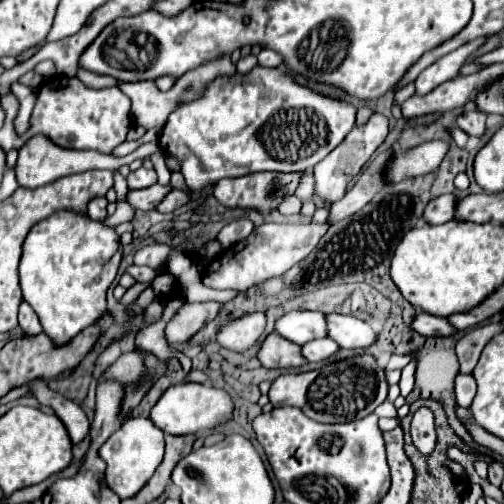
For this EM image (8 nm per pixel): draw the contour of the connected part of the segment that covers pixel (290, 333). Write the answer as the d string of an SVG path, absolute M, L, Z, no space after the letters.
M292 310L276 320L274 332L294 344L306 344L312 338L326 336L326 316L322 312Z

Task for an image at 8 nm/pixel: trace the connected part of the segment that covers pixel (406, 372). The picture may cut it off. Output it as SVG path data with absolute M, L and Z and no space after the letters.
M412 360L404 370L402 370L402 378L400 378L400 390L402 396L408 396L414 388L414 372L416 372L416 362Z

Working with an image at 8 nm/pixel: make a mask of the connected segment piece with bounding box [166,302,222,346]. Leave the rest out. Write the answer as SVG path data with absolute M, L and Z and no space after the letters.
M186 302L180 312L166 324L166 340L170 346L190 340L200 328L216 318L220 302Z

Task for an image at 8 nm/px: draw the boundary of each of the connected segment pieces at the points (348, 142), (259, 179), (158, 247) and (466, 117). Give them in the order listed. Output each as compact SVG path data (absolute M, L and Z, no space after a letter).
M372 114L370 120L364 126L354 126L348 132L348 136L342 140L342 144L338 144L322 162L318 162L314 166L316 194L326 204L338 202L346 194L346 188L354 180L354 176L358 176L360 170L362 170L362 166L370 160L370 156L374 154L374 150L386 140L386 134L388 134L388 118L382 116L382 114Z
M258 172L242 178L226 178L212 184L212 196L228 208L252 208L258 212L270 212L278 208L286 194L296 190L300 172Z
M152 244L152 246L144 246L134 254L134 264L144 264L150 266L154 270L162 268L168 260L168 252L170 246L168 244Z
M480 110L464 112L456 118L456 124L468 134L468 136L482 136L486 130L486 114Z

